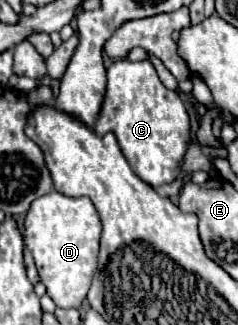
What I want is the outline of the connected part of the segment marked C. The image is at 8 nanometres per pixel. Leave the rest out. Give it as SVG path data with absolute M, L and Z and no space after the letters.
M119 59L107 69L107 93L95 123L95 133L99 137L113 133L131 169L151 187L173 183L179 177L191 141L189 115L179 93L169 91L159 81L149 61L133 63L129 59Z

